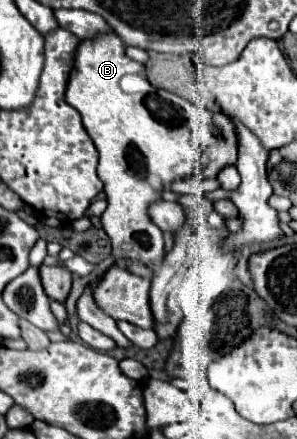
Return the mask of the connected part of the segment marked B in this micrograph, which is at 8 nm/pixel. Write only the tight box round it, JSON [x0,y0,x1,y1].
[66,34,240,266]

